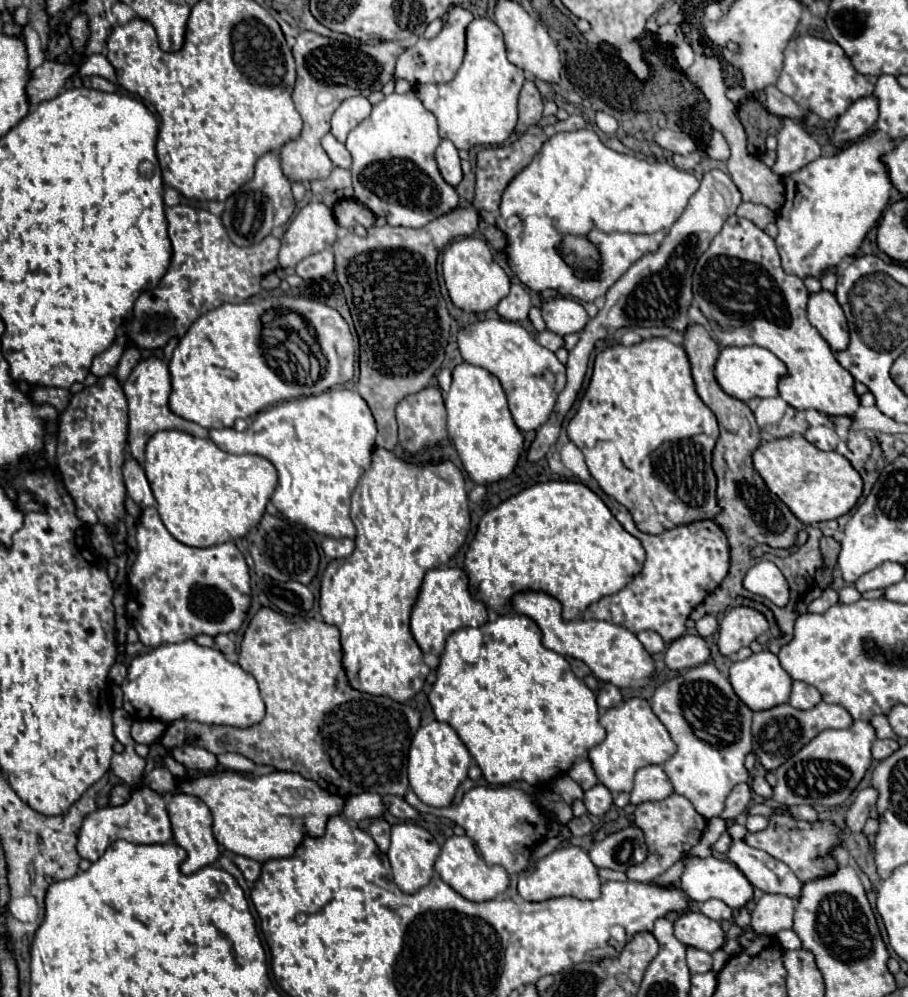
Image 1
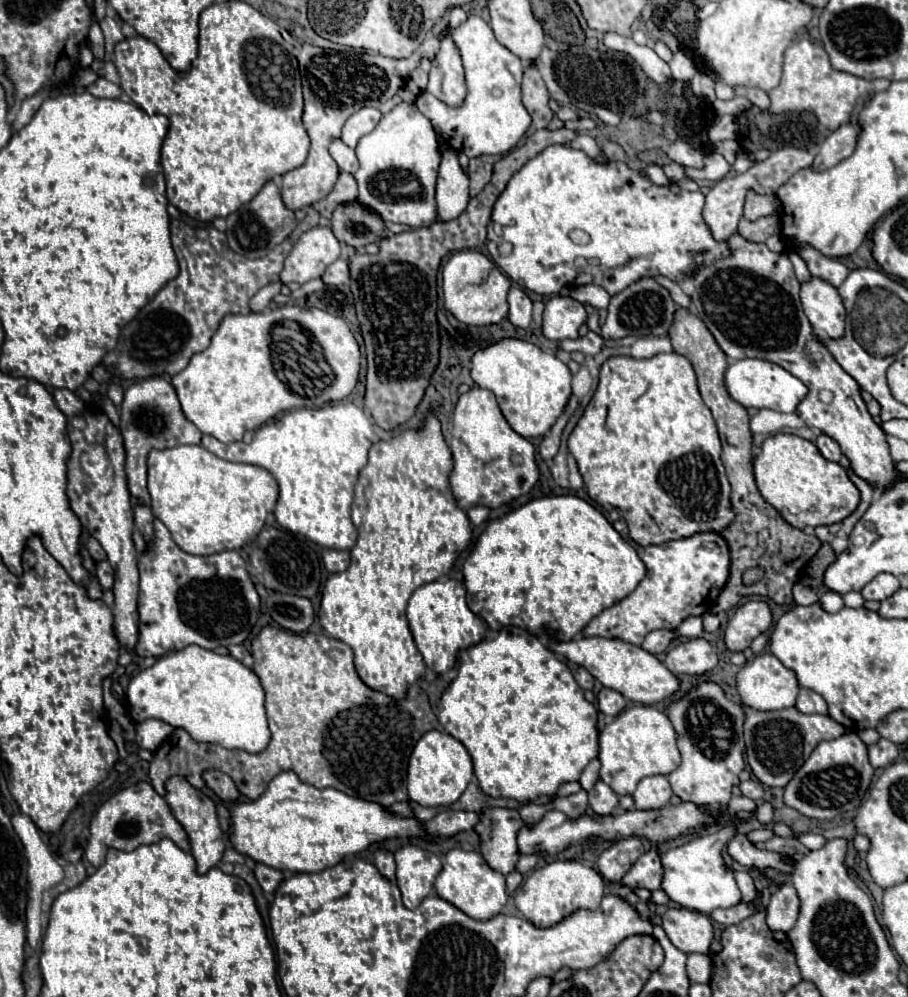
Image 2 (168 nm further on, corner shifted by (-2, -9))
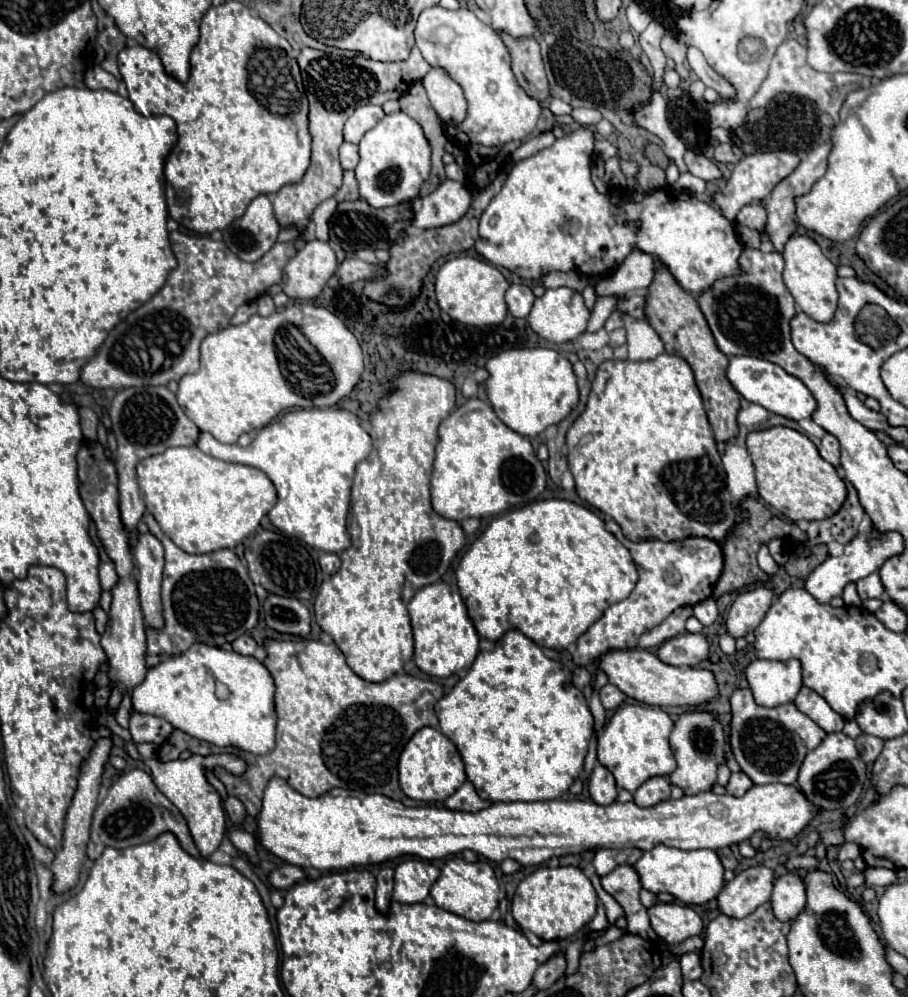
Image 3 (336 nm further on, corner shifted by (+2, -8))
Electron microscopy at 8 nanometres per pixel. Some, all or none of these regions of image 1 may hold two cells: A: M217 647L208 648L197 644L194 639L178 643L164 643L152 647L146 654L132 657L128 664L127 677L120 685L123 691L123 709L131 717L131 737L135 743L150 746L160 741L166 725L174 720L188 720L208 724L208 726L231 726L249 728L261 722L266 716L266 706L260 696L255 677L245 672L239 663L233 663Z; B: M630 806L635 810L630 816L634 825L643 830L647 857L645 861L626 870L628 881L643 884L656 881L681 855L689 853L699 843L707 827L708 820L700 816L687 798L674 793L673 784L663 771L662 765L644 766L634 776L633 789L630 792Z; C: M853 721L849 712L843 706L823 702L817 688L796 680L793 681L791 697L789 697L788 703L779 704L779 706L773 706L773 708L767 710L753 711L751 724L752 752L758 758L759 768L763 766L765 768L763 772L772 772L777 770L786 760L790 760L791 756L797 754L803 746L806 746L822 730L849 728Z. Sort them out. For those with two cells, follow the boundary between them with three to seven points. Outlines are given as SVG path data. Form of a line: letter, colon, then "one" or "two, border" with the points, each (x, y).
A: two, border (161, 720), (145, 718), (134, 721)
B: two, border (673, 793), (657, 801), (642, 801), (632, 806)
C: two, border (822, 701), (819, 701), (809, 709), (799, 709), (787, 703)

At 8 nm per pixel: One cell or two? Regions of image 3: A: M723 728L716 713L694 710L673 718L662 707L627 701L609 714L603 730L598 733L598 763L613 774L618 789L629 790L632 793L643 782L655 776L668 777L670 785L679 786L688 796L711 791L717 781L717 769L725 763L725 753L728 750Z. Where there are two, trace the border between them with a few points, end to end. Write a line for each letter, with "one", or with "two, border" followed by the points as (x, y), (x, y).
A: two, border (675, 718), (669, 735), (669, 747), (676, 766), (668, 777)

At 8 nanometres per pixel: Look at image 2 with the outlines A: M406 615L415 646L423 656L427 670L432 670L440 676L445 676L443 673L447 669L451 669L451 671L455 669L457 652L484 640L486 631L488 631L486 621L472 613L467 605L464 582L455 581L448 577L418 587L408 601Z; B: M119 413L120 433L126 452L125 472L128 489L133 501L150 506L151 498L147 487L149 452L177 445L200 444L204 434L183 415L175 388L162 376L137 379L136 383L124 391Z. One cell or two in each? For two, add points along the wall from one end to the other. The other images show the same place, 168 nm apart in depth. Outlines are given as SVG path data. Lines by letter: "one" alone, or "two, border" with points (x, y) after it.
A: one
B: one

